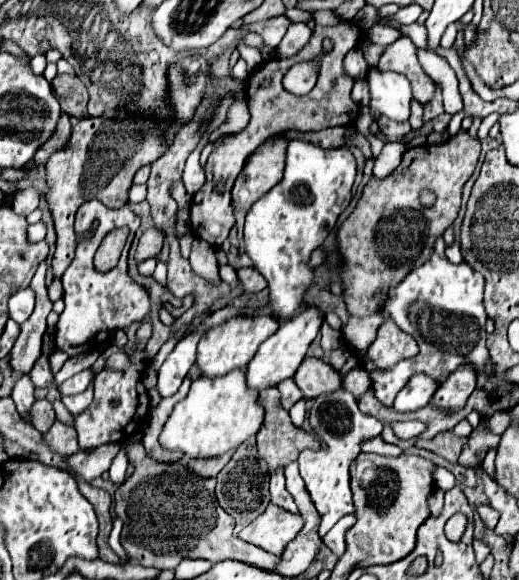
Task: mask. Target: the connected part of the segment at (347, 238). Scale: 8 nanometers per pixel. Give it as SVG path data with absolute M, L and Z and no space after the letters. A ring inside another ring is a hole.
M460 131L446 143L408 149L402 163L384 181L370 179L356 209L336 231L336 249L342 257L340 279L350 315L380 311L388 287L398 285L414 267L430 259L434 241L454 223L460 211L462 187L474 173L478 157L480 141ZM422 189L436 193L434 209L420 207L418 195Z

